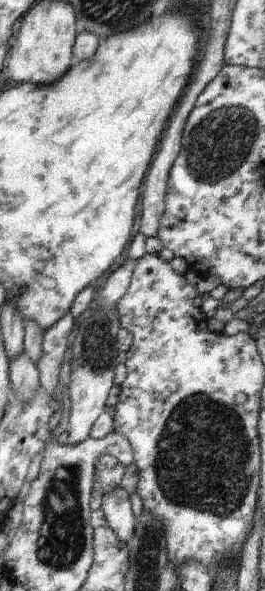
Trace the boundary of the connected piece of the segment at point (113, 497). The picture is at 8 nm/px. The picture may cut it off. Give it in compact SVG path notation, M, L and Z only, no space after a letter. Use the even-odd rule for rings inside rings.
M114 486L112 492L104 494L101 509L108 526L116 533L118 540L127 543L134 534L136 521L130 504L130 494L122 486Z

